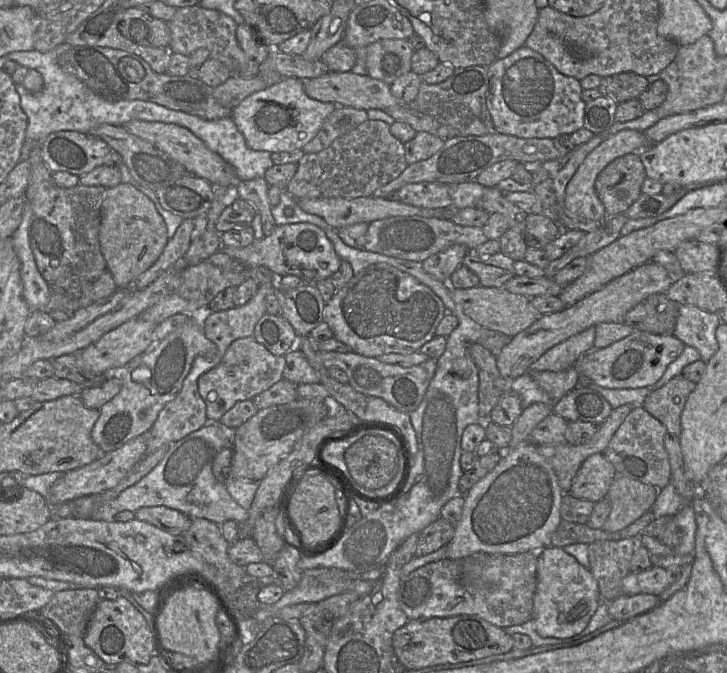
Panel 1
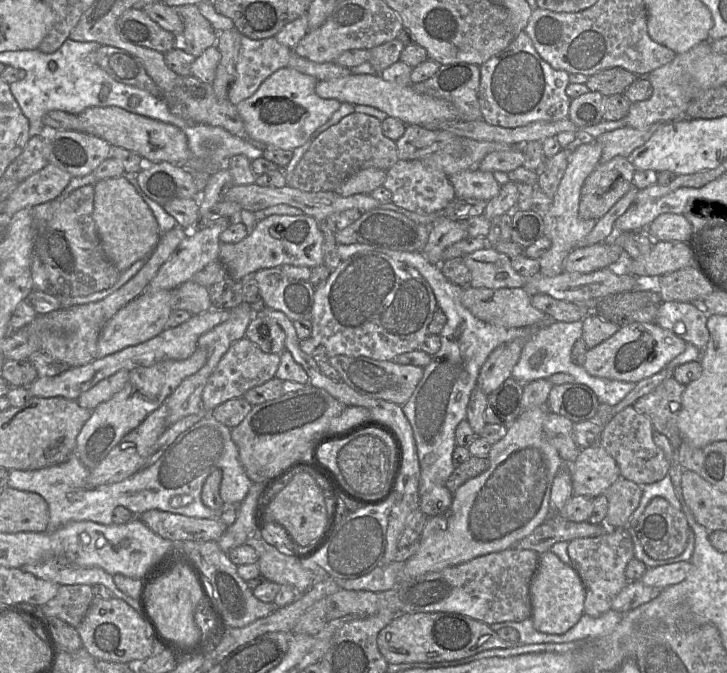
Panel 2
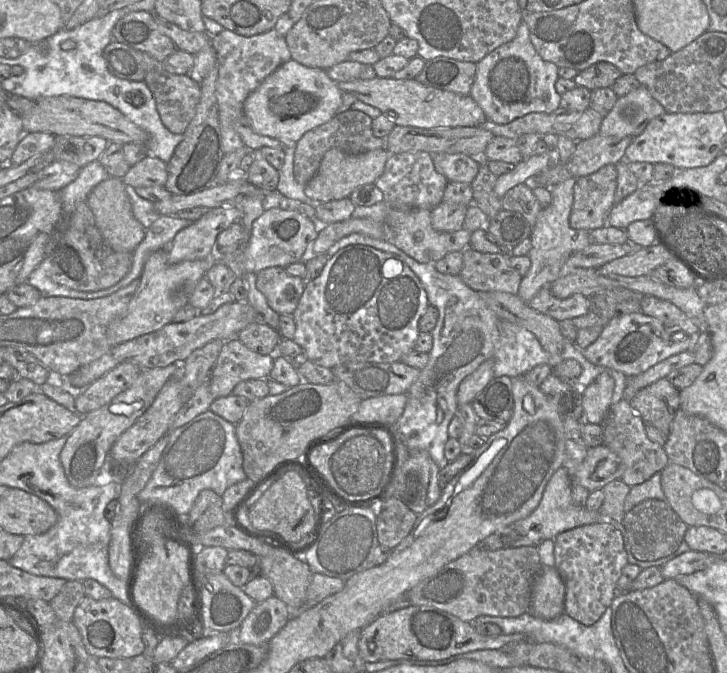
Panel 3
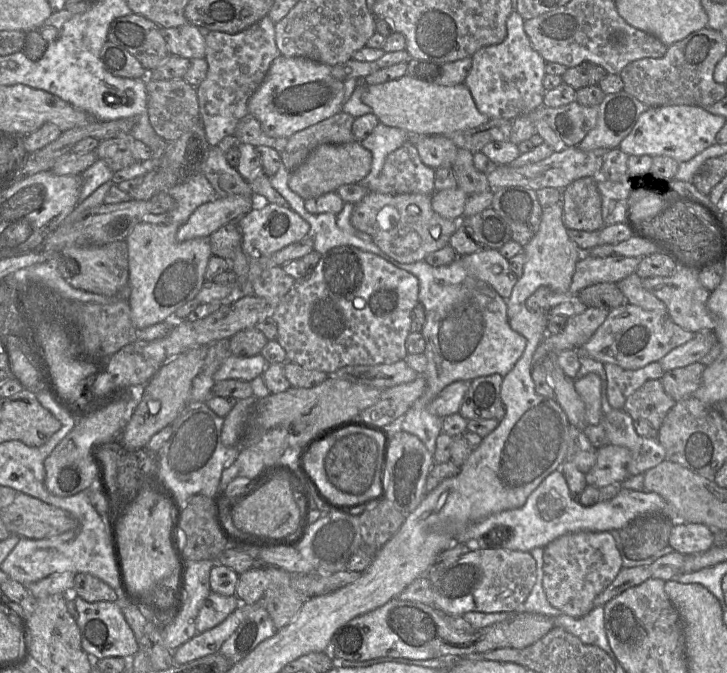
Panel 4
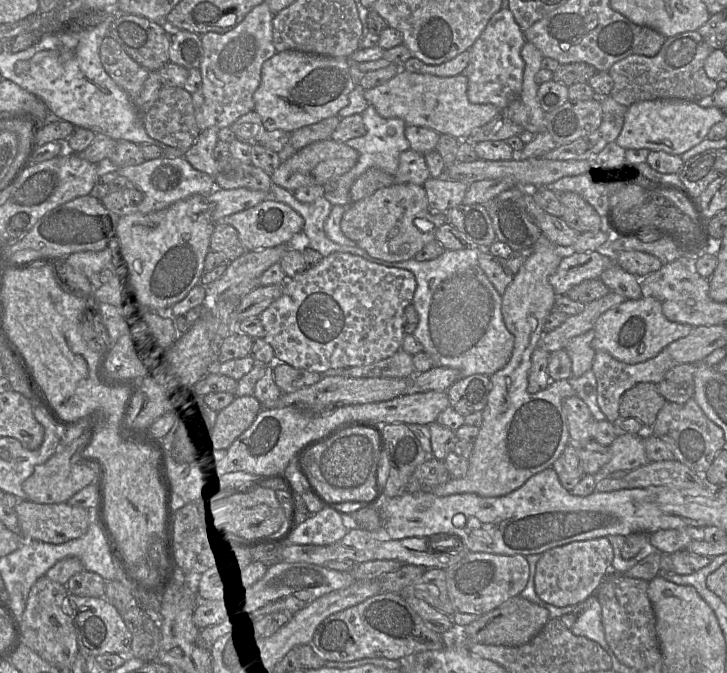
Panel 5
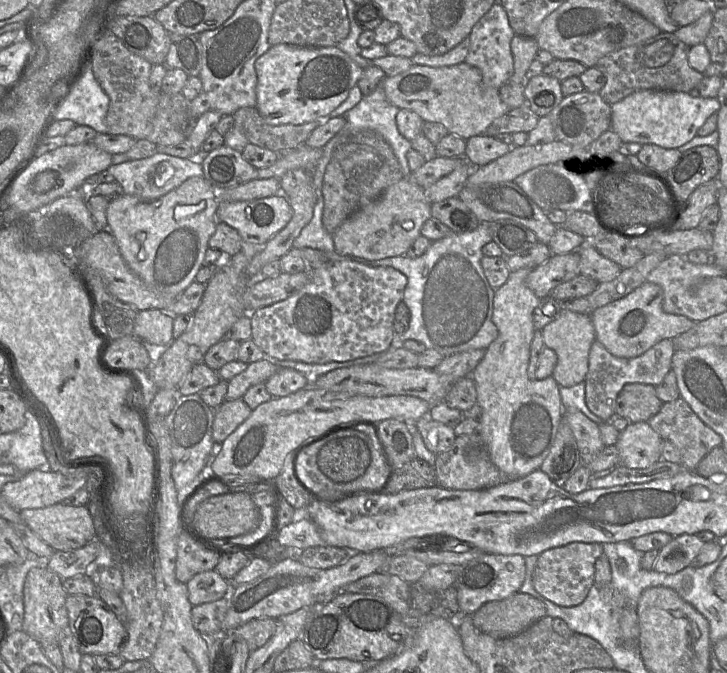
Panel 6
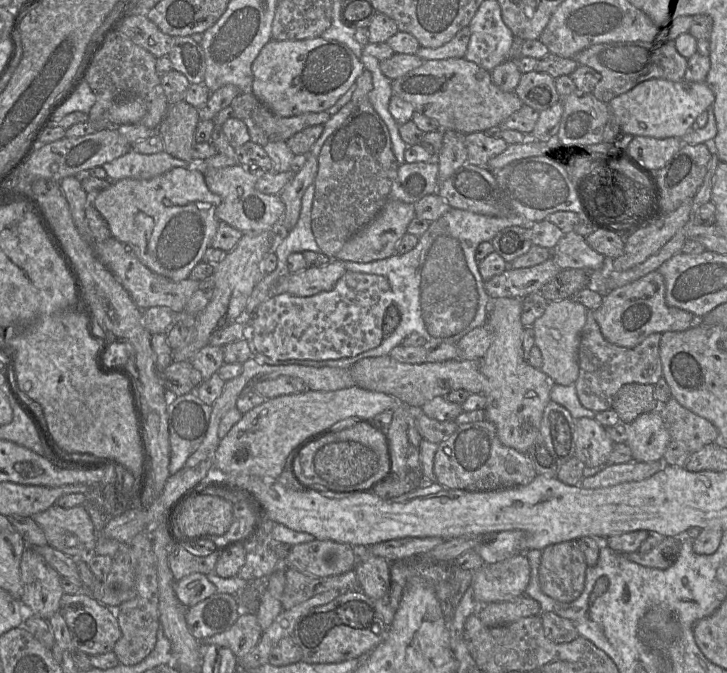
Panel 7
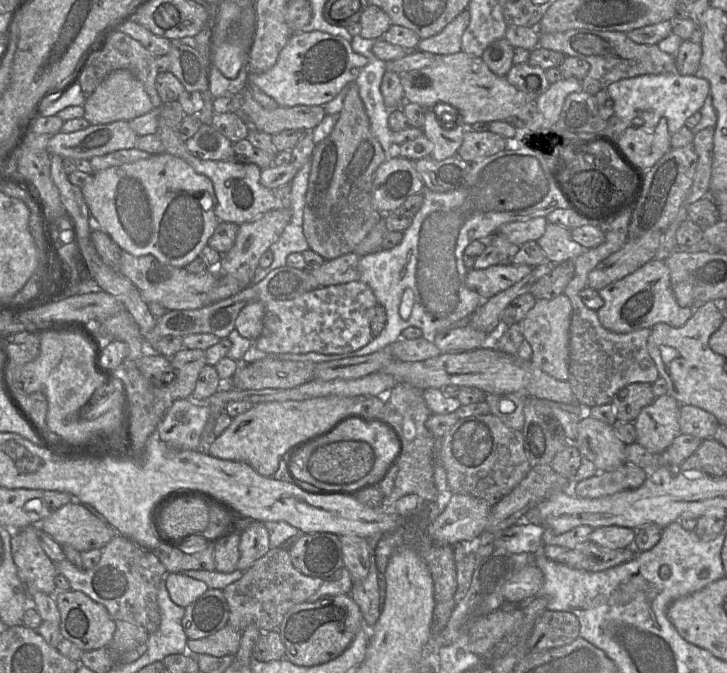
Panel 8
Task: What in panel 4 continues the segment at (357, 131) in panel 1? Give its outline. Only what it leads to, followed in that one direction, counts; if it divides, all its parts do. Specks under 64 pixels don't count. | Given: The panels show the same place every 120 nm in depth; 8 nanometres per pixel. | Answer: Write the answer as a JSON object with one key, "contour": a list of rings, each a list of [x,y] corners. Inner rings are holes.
{"contour":[[[339,111],[335,115],[291,135],[285,149],[280,153],[281,162],[291,173],[297,169],[318,146],[323,144],[343,144],[354,141],[352,124],[355,120],[350,114]]]}

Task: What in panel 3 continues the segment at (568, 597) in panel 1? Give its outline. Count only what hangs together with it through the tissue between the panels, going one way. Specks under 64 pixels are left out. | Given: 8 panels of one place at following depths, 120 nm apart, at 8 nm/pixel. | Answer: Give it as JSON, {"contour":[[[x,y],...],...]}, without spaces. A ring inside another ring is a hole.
{"contour":[[[541,567],[535,578],[530,612],[543,620],[553,620],[564,613],[565,584],[553,567]]]}

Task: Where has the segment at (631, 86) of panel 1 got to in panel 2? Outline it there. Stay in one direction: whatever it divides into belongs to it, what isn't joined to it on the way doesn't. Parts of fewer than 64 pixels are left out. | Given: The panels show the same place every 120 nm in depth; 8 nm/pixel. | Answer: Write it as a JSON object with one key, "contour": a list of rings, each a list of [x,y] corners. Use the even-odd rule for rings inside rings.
{"contour":[[[613,67],[601,70],[588,77],[585,85],[591,91],[605,96],[623,94],[638,76],[624,68]]]}

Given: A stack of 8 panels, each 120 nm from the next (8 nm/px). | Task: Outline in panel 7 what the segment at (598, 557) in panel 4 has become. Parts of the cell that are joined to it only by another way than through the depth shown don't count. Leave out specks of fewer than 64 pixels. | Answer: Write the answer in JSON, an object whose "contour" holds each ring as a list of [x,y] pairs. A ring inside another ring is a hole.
{"contour":[[[575,541],[561,542],[541,551],[538,570],[542,592],[559,602],[572,602],[582,593],[588,565]]]}

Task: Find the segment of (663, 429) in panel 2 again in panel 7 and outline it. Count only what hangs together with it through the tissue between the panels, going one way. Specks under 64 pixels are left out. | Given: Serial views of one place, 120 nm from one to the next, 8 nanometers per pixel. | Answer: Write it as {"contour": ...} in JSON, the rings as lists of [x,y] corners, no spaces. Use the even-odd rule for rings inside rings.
{"contour":[[[631,383],[622,386],[614,395],[612,409],[620,422],[630,424],[638,416],[658,409],[660,402],[654,397],[654,385]]]}

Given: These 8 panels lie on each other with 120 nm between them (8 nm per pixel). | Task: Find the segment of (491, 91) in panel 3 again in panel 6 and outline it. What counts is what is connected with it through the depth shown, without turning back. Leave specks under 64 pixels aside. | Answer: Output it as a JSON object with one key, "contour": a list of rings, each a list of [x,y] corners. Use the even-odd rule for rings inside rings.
{"contour":[[[496,3],[473,26],[469,35],[470,48],[465,62],[481,71],[482,81],[486,87],[499,89],[513,75],[514,64],[511,40],[514,36],[515,32],[509,24],[506,10],[503,6]]]}

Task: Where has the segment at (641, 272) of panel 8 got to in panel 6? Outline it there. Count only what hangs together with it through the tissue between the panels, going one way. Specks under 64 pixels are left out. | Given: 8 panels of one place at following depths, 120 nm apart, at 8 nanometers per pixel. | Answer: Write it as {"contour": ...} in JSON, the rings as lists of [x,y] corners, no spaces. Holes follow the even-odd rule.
{"contour":[[[644,282],[625,297],[597,308],[591,313],[596,339],[614,356],[622,358],[637,357],[664,339],[673,339],[690,330],[695,322],[686,316],[669,314],[662,309],[663,291],[657,284]]]}

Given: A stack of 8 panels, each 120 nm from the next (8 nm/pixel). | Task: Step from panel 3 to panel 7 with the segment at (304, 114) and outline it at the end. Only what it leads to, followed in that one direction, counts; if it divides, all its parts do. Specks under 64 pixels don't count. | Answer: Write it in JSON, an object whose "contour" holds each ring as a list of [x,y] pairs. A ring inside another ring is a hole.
{"contour":[[[322,36],[305,40],[271,39],[252,64],[252,93],[281,117],[322,112],[332,107],[363,71],[361,59],[341,42]]]}

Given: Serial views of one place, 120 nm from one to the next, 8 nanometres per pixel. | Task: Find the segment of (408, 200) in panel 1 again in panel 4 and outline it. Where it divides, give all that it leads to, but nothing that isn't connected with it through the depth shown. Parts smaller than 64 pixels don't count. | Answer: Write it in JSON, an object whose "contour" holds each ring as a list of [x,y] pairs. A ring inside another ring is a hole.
{"contour":[[[407,141],[391,152],[385,159],[380,175],[370,185],[370,191],[382,194],[423,194],[431,196],[435,192],[435,169],[425,165],[413,143]]]}

